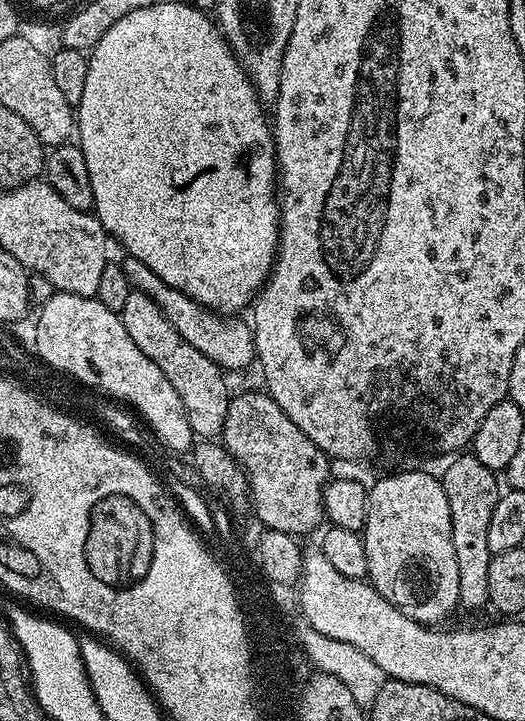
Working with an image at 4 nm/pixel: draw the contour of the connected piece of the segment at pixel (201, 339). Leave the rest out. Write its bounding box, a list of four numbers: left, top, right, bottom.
[123,255,256,373]

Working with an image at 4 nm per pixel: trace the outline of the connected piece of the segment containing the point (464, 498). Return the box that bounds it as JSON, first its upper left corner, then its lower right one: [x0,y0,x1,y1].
[442,454,502,610]

